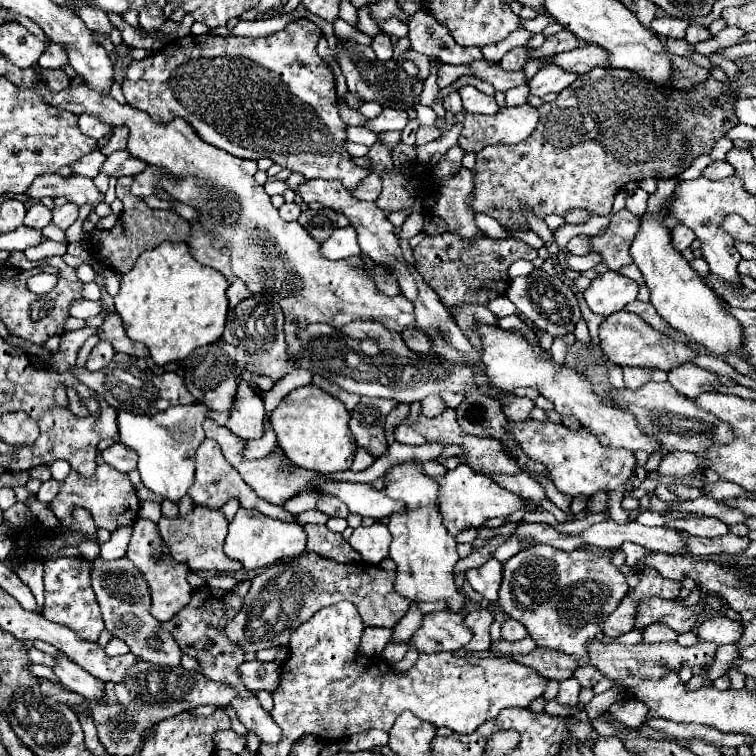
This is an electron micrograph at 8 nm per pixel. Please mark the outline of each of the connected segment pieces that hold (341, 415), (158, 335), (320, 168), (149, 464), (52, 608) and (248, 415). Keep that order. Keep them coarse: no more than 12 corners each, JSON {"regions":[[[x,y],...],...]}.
{"regions":[[[312,383],[270,413],[290,463],[324,475],[352,465],[344,403]],[[186,243],[144,251],[114,297],[156,365],[222,337],[226,277]],[[308,19],[186,35],[122,81],[234,157],[354,191]],[[204,405],[118,411],[142,483],[178,503],[194,483]],[[82,557],[44,563],[44,617],[98,641],[104,621]],[[238,383],[226,427],[240,439],[264,433],[264,403]]]}

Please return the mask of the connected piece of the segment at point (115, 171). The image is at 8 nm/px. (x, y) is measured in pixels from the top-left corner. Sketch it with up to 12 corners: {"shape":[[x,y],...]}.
{"shape":[[114,151],[100,171],[106,175],[138,175],[148,163],[128,151]]}

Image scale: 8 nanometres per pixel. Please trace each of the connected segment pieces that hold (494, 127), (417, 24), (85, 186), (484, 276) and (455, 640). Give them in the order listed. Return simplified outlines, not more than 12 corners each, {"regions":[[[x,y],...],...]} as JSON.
{"regions":[[[530,105],[496,115],[464,113],[458,145],[520,143],[538,125]],[[430,13],[408,23],[412,49],[462,65],[482,59],[476,47],[458,45]],[[56,173],[38,175],[24,193],[32,199],[66,197],[98,205],[104,195],[92,179]],[[424,237],[418,273],[450,309],[506,295],[514,237]],[[424,615],[408,645],[418,653],[456,651],[472,633],[464,615]]]}

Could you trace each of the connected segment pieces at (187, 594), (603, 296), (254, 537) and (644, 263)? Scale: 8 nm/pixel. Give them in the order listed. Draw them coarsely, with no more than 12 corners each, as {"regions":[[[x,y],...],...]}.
{"regions":[[[138,519],[126,556],[152,591],[152,615],[190,603],[188,567],[176,563],[150,519]],[[616,271],[602,273],[584,291],[590,311],[622,311],[638,283]],[[238,509],[224,553],[244,569],[306,549],[302,525]],[[668,203],[630,247],[650,303],[722,359],[744,327],[672,247]]]}

